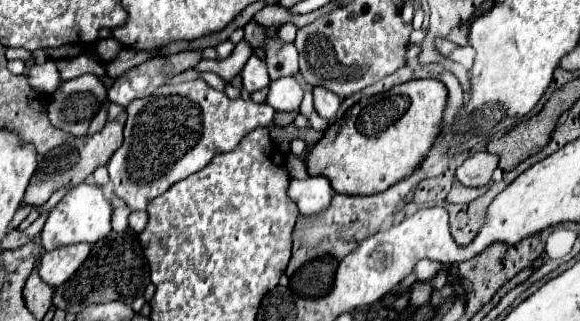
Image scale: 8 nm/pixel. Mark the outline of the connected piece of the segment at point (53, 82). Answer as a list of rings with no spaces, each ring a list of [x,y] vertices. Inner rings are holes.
[[[46,61],[44,65],[32,65],[30,69],[26,69],[26,77],[30,87],[38,93],[52,93],[62,83],[54,61]]]

